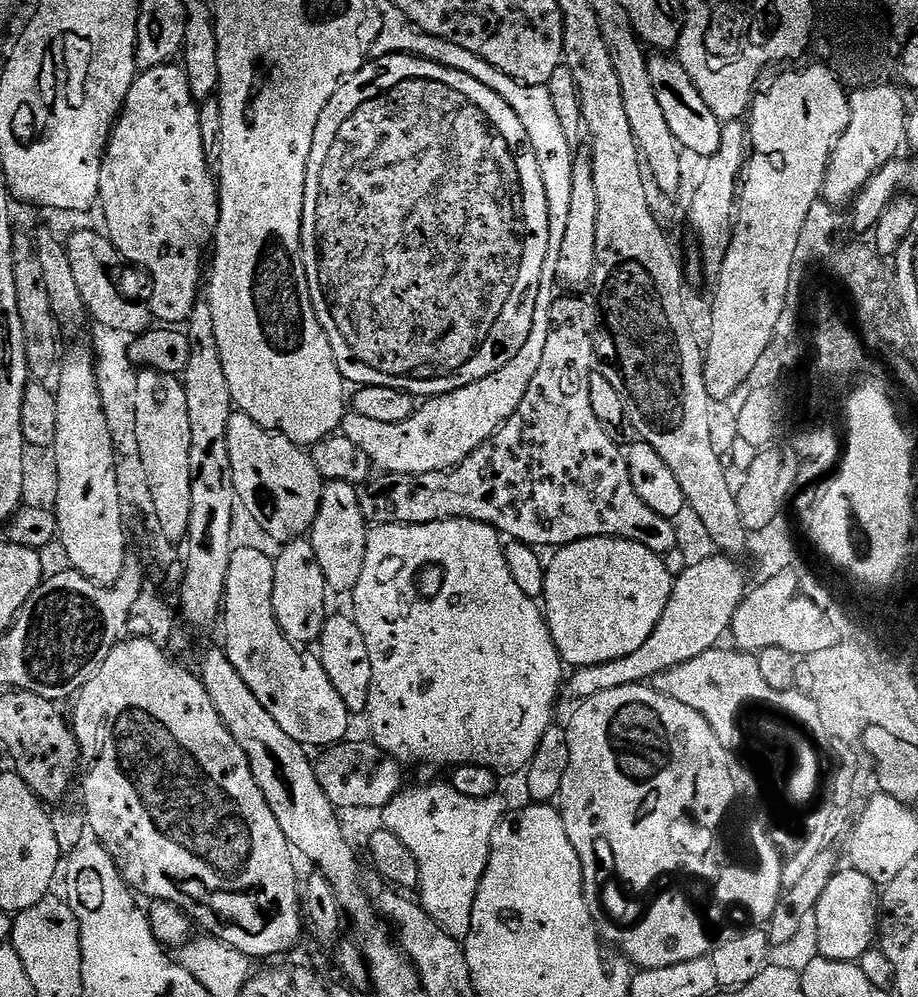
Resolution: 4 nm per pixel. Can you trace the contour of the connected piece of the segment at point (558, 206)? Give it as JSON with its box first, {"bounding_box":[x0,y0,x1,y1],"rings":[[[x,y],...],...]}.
{"bounding_box":[450,48,574,250],"rings":[[[452,48],[450,54],[453,60],[450,60],[451,67],[464,72],[467,76],[473,76],[478,82],[482,82],[482,86],[486,86],[490,90],[494,90],[494,94],[498,94],[506,101],[514,110],[514,114],[518,114],[518,118],[522,122],[522,126],[526,126],[526,134],[532,143],[532,149],[536,152],[538,158],[538,166],[542,170],[542,182],[546,186],[546,198],[548,199],[548,209],[550,210],[550,249],[558,250],[562,246],[562,242],[566,238],[566,222],[570,218],[570,198],[572,197],[572,165],[574,157],[572,157],[572,144],[568,141],[568,132],[564,129],[564,124],[560,121],[560,112],[556,109],[556,100],[547,91],[549,90],[542,84],[520,84],[514,78],[510,78],[506,74],[502,74],[502,70],[498,70],[494,66],[490,66],[484,60],[479,60],[474,54],[470,54],[461,48]]]}

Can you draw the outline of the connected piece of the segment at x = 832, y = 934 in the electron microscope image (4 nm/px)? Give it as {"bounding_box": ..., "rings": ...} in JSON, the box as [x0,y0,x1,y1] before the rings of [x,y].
{"bounding_box":[814,866,878,961],"rings":[[[848,866],[845,872],[840,872],[836,877],[829,879],[824,886],[824,893],[816,907],[814,925],[820,935],[819,955],[825,960],[859,961],[860,955],[873,947],[878,936],[878,884],[857,872],[854,867]]]}

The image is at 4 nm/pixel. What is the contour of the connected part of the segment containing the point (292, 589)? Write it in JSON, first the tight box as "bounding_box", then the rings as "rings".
{"bounding_box":[273,539,330,645],"rings":[[[311,539],[287,541],[279,549],[274,561],[273,606],[278,626],[293,644],[315,645],[330,615],[328,609],[330,589],[328,579],[322,574],[322,566],[318,566],[318,558],[314,555]]]}

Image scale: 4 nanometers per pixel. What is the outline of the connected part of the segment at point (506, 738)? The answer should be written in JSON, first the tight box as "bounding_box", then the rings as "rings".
{"bounding_box":[350,520,566,777],"rings":[[[443,520],[442,522],[430,522],[429,524],[381,524],[373,527],[368,534],[368,546],[366,548],[366,558],[362,574],[358,578],[354,591],[351,593],[350,599],[356,607],[354,611],[354,619],[356,625],[362,630],[362,638],[366,638],[366,650],[370,650],[370,666],[372,667],[372,685],[370,686],[370,698],[368,699],[368,711],[366,719],[372,727],[371,739],[384,752],[387,752],[393,760],[400,761],[401,765],[408,764],[434,764],[436,766],[446,766],[453,768],[458,765],[483,765],[486,769],[490,769],[497,777],[512,776],[516,772],[516,768],[523,769],[529,765],[538,750],[539,743],[542,742],[543,735],[546,734],[549,727],[554,724],[552,715],[556,712],[556,699],[562,696],[562,689],[566,683],[566,665],[560,658],[560,651],[554,646],[552,635],[548,629],[548,621],[544,619],[544,613],[541,605],[537,601],[531,600],[526,594],[522,594],[522,590],[518,586],[518,582],[514,582],[514,578],[510,574],[510,566],[506,555],[505,545],[502,543],[501,533],[497,532],[490,524],[483,524],[477,520]]]}

